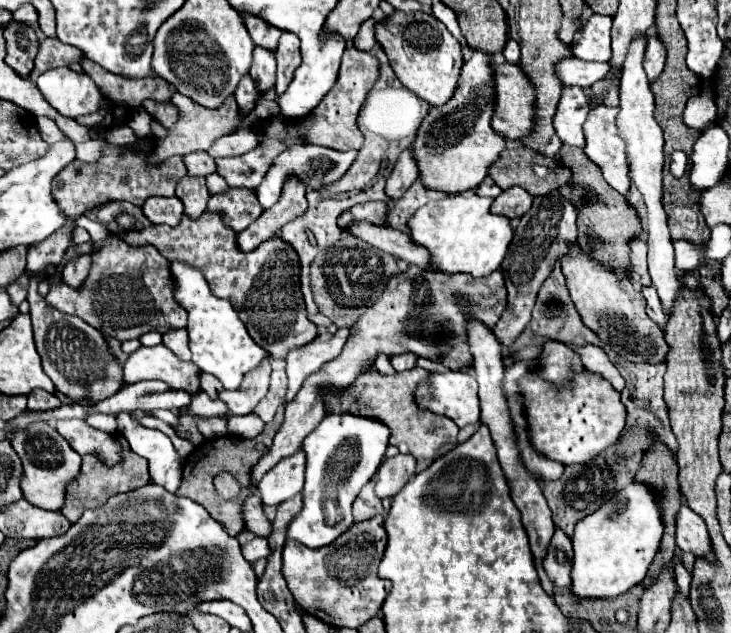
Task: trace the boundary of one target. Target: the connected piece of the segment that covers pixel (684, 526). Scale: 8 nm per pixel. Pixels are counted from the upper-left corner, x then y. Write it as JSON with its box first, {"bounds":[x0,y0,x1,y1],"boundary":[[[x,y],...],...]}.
{"bounds":[676,504,714,560],"boundary":[[[682,504],[676,514],[676,546],[684,552],[694,552],[694,556],[704,556],[706,560],[714,558],[706,524],[686,504]]]}

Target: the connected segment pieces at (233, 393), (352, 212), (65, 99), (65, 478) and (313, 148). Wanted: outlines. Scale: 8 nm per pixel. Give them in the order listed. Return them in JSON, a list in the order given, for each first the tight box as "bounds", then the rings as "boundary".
[{"bounds":[220,360,270,414],"boundary":[[[270,360],[262,362],[258,370],[246,374],[238,390],[222,390],[220,398],[226,402],[230,414],[250,414],[256,404],[266,396],[268,382],[270,382]]]},{"bounds":[338,202,388,232],"boundary":[[[364,202],[364,204],[352,206],[350,210],[342,212],[342,214],[338,216],[338,226],[340,226],[342,232],[346,230],[346,226],[348,226],[352,220],[366,220],[366,222],[374,222],[374,224],[380,226],[380,224],[384,224],[386,212],[388,212],[386,202]]]},{"bounds":[36,68,106,118],"boundary":[[[70,68],[46,70],[38,76],[36,84],[42,88],[50,106],[68,118],[92,114],[106,99],[86,73],[81,74]]]},{"bounds":[10,424,80,510],"boundary":[[[34,424],[26,430],[16,430],[10,444],[22,460],[24,500],[42,510],[60,510],[66,496],[66,484],[80,474],[80,454],[70,448],[52,424]]]},{"bounds":[254,144,356,208],"boundary":[[[292,144],[288,146],[288,150],[284,150],[276,160],[274,164],[270,166],[270,170],[266,172],[264,180],[260,182],[260,186],[254,190],[258,202],[264,206],[264,208],[270,208],[278,202],[280,198],[280,190],[282,190],[282,182],[286,182],[286,178],[290,174],[302,178],[306,184],[310,184],[312,188],[320,188],[320,186],[326,186],[326,184],[332,184],[336,182],[338,178],[344,176],[344,172],[350,168],[350,164],[354,162],[356,158],[356,152],[350,150],[350,152],[338,152],[338,150],[332,150],[332,148],[324,148],[324,146],[316,146],[316,144]]]}]

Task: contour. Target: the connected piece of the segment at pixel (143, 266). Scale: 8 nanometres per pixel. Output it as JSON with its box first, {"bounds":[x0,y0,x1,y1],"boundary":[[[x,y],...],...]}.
{"bounds":[50,236,186,342],"boundary":[[[116,236],[94,242],[92,270],[80,288],[54,284],[50,290],[50,306],[74,314],[96,330],[124,342],[140,338],[148,330],[160,334],[186,328],[186,310],[174,300],[172,278],[166,258],[154,246],[128,246]]]}

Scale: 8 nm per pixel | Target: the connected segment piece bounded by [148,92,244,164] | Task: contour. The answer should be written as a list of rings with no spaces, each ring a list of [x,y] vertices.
[[[174,92],[170,102],[174,106],[178,106],[180,110],[180,120],[168,130],[168,136],[162,138],[156,146],[156,150],[150,154],[148,158],[148,164],[156,164],[156,162],[164,162],[168,160],[170,156],[186,156],[190,152],[196,152],[196,150],[208,150],[210,142],[214,142],[216,138],[220,138],[222,134],[230,134],[236,126],[240,126],[240,122],[244,120],[244,116],[240,116],[238,112],[238,104],[234,98],[228,98],[220,108],[216,110],[208,110],[208,108],[202,108],[198,104],[194,104],[190,98],[182,96],[180,92]]]

